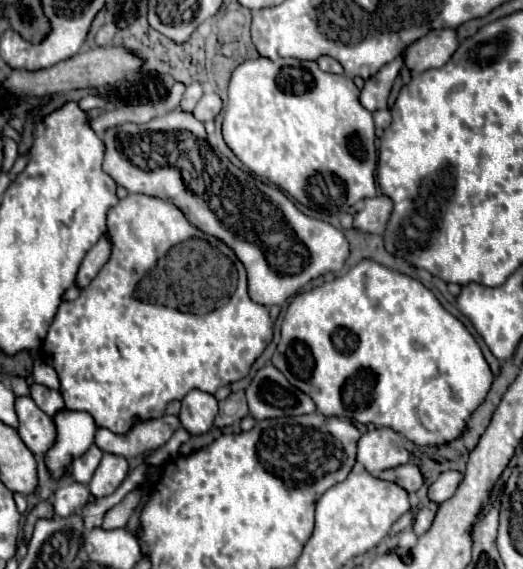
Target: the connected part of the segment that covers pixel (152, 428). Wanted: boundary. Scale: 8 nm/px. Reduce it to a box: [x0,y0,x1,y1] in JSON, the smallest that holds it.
[96,415,180,459]

